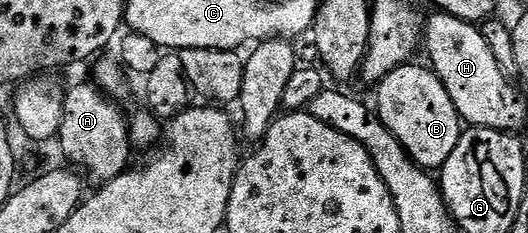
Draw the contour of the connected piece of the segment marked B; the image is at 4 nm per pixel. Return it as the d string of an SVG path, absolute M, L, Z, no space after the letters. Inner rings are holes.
M413 61L404 63L387 73L387 77L383 77L381 82L376 84L375 110L383 125L387 125L391 133L395 133L395 137L413 162L433 173L440 169L455 151L463 132L463 120L441 78L428 66L416 67L415 64Z

